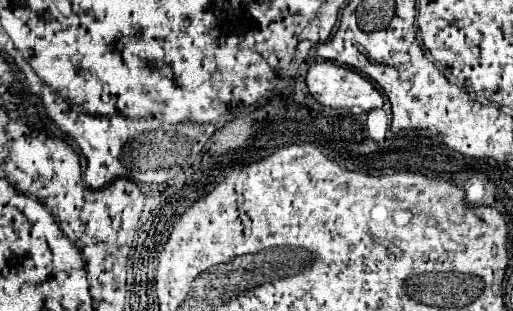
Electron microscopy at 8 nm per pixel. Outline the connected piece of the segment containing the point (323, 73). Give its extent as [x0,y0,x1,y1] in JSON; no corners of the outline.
[305,61,383,111]

